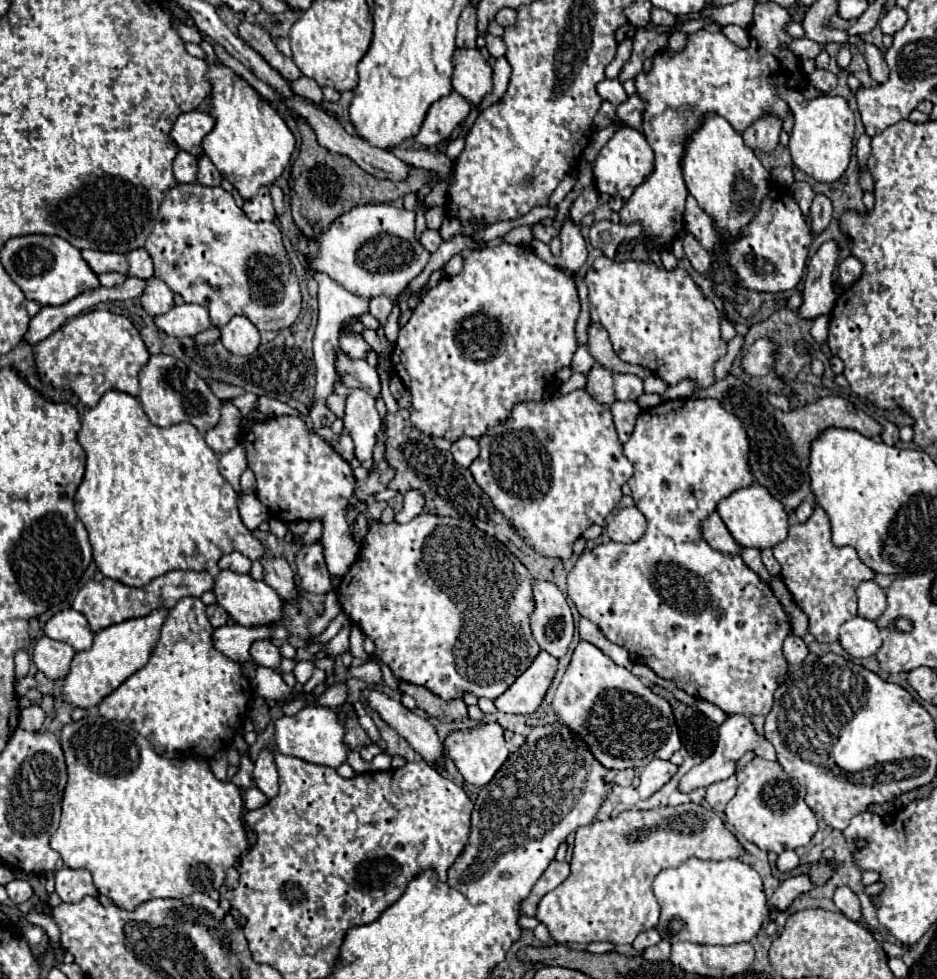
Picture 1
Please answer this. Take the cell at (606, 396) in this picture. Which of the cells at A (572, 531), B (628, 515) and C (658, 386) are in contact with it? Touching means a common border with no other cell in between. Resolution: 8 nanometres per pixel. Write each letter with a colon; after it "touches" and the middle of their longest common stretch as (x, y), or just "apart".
A: touches (596, 398)
B: apart
C: apart

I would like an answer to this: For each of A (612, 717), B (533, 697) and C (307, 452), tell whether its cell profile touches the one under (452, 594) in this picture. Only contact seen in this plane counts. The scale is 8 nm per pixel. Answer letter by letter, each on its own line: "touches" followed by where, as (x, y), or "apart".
A: apart
B: touches (517, 677)
C: touches (353, 563)

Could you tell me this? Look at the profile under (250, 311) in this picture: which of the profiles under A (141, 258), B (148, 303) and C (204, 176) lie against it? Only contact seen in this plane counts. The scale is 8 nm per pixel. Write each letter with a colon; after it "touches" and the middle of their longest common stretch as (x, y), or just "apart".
A: touches (151, 258)
B: touches (165, 283)
C: touches (207, 185)

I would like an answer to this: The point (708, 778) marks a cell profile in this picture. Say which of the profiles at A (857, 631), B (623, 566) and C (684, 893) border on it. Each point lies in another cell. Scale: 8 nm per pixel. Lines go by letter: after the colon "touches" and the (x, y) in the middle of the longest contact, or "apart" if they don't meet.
A: apart
B: touches (740, 714)
C: apart

